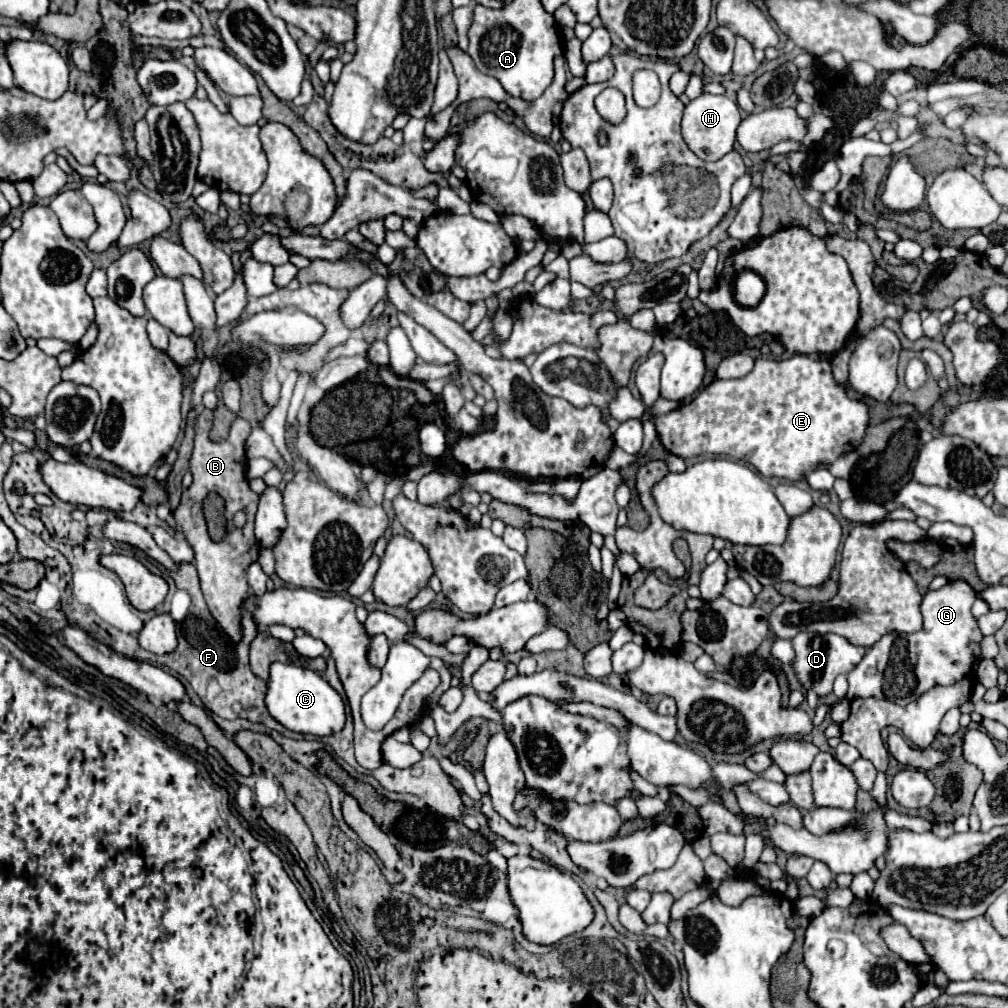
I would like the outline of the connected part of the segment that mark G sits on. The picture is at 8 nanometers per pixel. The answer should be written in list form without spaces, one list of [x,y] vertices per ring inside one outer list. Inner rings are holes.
[[[954,580],[936,592],[928,592],[922,598],[922,616],[924,616],[922,628],[912,634],[904,634],[904,632],[886,634],[872,648],[868,648],[862,662],[848,674],[850,688],[848,688],[846,698],[852,700],[858,696],[860,698],[874,696],[874,698],[890,700],[898,706],[906,706],[912,700],[920,698],[924,692],[928,692],[936,684],[954,684],[960,678],[964,678],[966,674],[974,674],[978,668],[978,662],[980,662],[980,640],[982,640],[982,632],[976,624],[976,618],[970,612],[974,600],[976,600],[976,592],[964,580]],[[886,668],[888,668],[888,690],[884,690]]]

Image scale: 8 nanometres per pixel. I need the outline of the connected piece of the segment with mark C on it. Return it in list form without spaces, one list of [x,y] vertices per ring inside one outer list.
[[[274,662],[270,666],[266,708],[282,726],[302,734],[332,736],[340,732],[346,724],[346,706],[342,696],[328,684],[322,674],[294,664]]]

